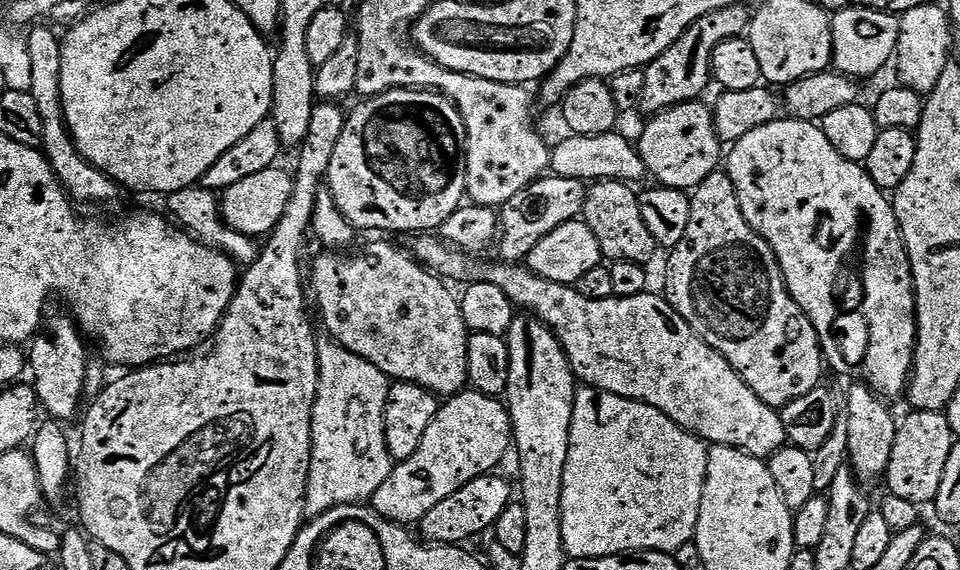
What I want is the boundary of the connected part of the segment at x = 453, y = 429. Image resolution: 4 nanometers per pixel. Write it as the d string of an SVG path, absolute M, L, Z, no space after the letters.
M465 390L439 405L436 417L424 434L420 445L410 458L399 461L388 473L386 482L370 497L370 508L377 517L383 518L397 526L415 525L427 512L434 510L442 498L450 498L462 486L478 476L491 473L500 464L504 455L509 455L512 444L512 421L507 407L499 399L483 396L475 390Z

